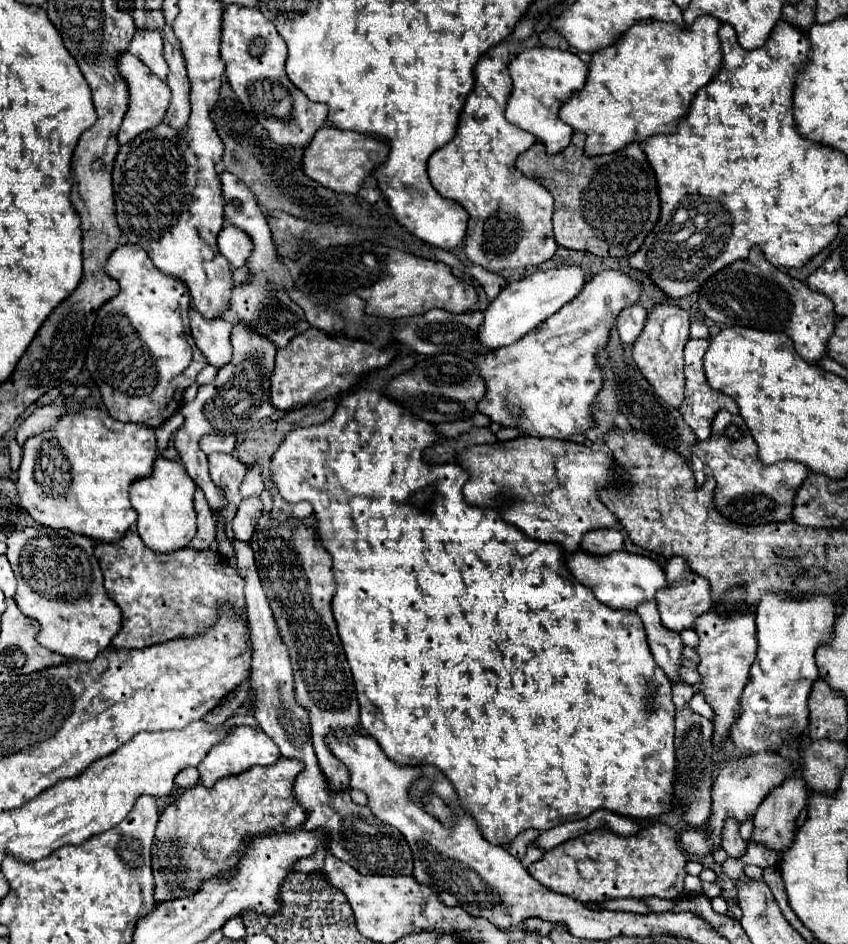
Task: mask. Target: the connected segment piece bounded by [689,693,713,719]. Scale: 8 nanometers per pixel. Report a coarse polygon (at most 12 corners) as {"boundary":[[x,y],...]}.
{"boundary":[[696,693],[689,705],[693,713],[707,719],[713,717],[711,707],[700,693]]}

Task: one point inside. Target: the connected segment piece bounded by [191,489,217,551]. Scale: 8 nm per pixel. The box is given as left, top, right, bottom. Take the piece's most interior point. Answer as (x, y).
(206, 527)

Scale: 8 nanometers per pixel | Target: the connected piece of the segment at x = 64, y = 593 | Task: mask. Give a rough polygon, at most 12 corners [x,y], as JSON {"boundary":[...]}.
{"boundary":[[7,539],[39,645],[93,661],[121,629],[93,539]]}

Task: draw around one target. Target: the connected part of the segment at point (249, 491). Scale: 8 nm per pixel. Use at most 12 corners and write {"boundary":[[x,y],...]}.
{"boundary":[[249,465],[241,495],[261,495],[265,489],[261,467]]}

